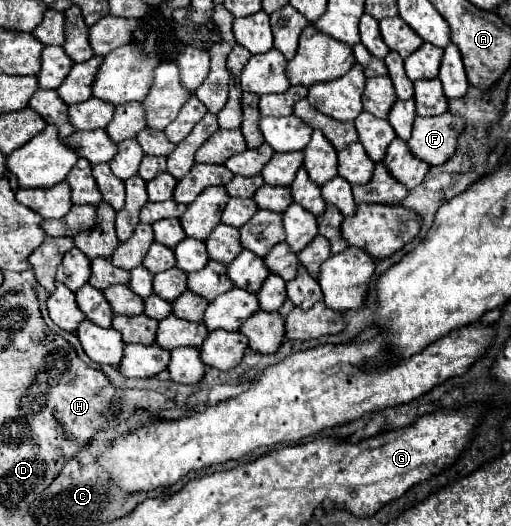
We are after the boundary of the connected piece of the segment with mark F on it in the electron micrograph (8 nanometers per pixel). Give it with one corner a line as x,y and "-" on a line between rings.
451,112
433,118
415,118
409,138
411,152
431,166
445,164
457,148
457,138
465,128
465,120

